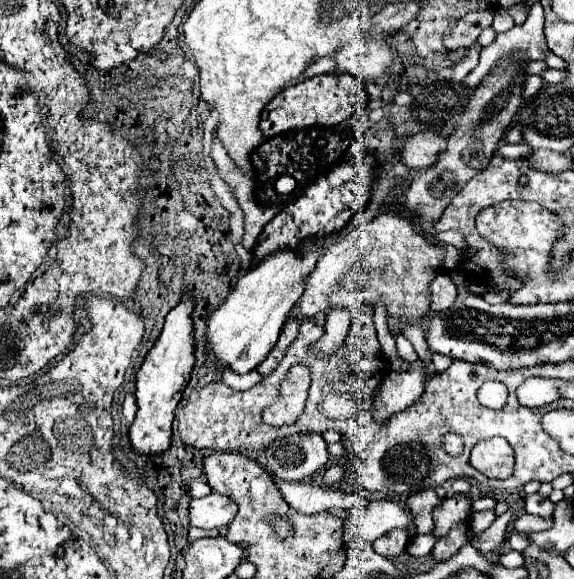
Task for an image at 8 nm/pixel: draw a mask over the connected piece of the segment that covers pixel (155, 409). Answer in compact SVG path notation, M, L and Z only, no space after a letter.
M187 292L181 302L167 314L163 332L147 352L141 368L137 370L137 416L129 428L131 444L141 454L161 454L171 444L171 422L181 394L189 382L195 364L195 336L193 336L193 314L195 296Z

